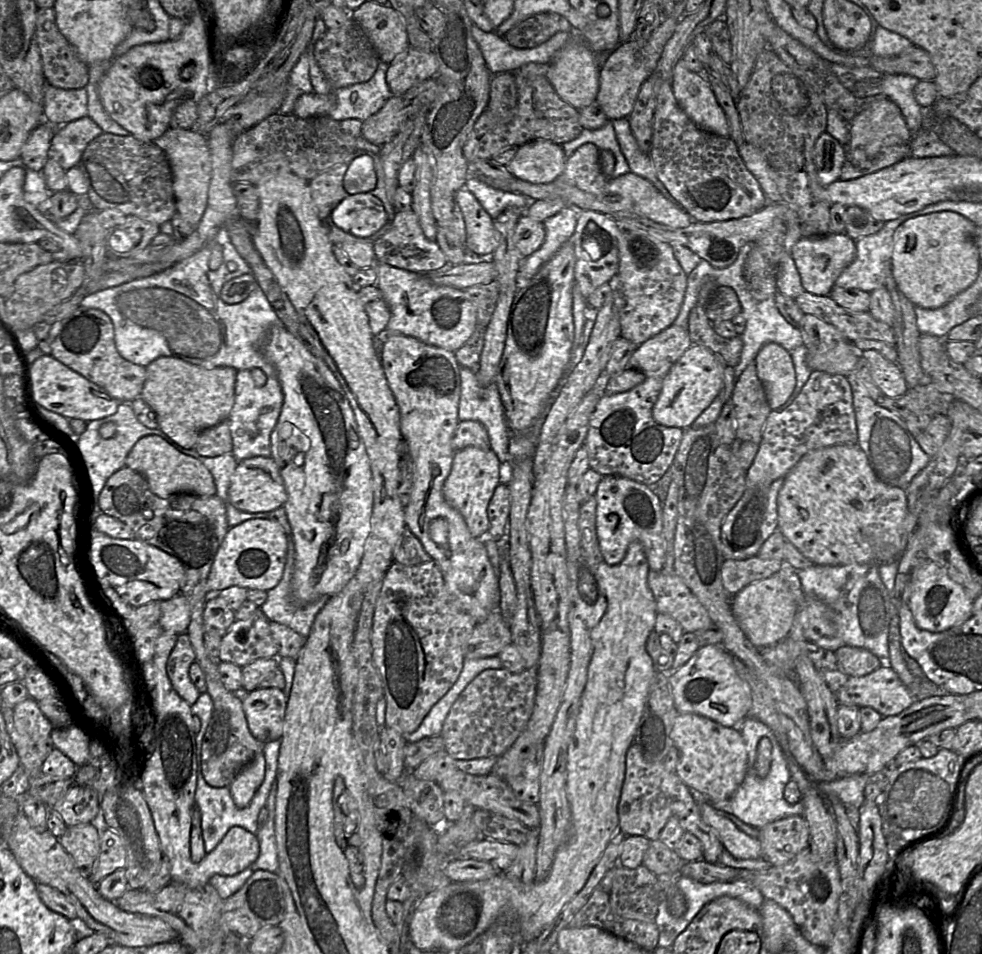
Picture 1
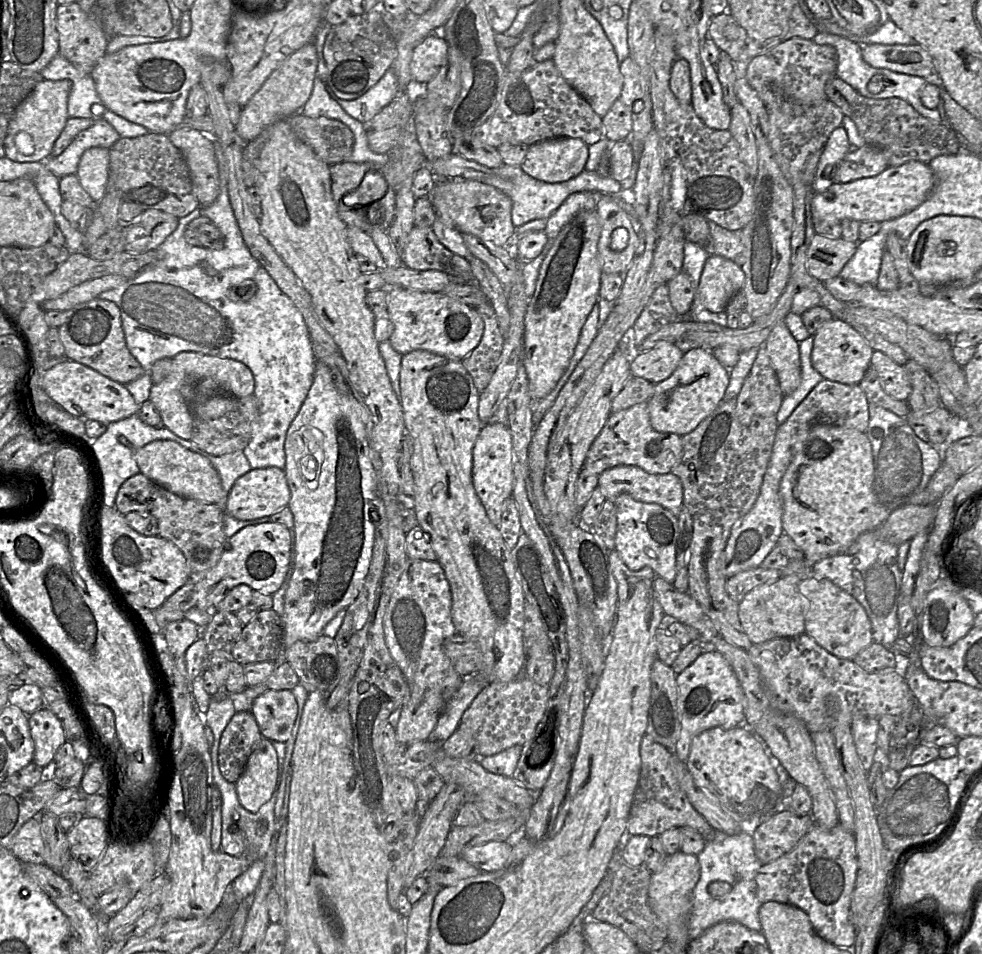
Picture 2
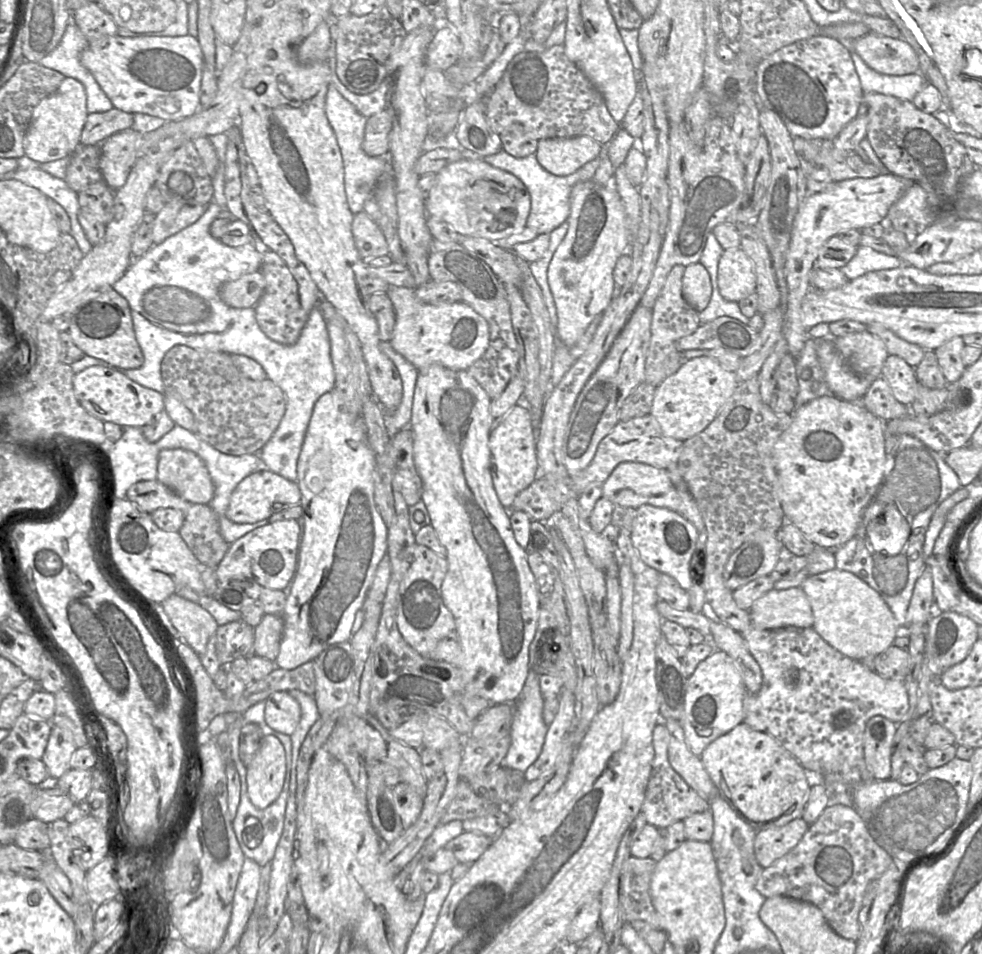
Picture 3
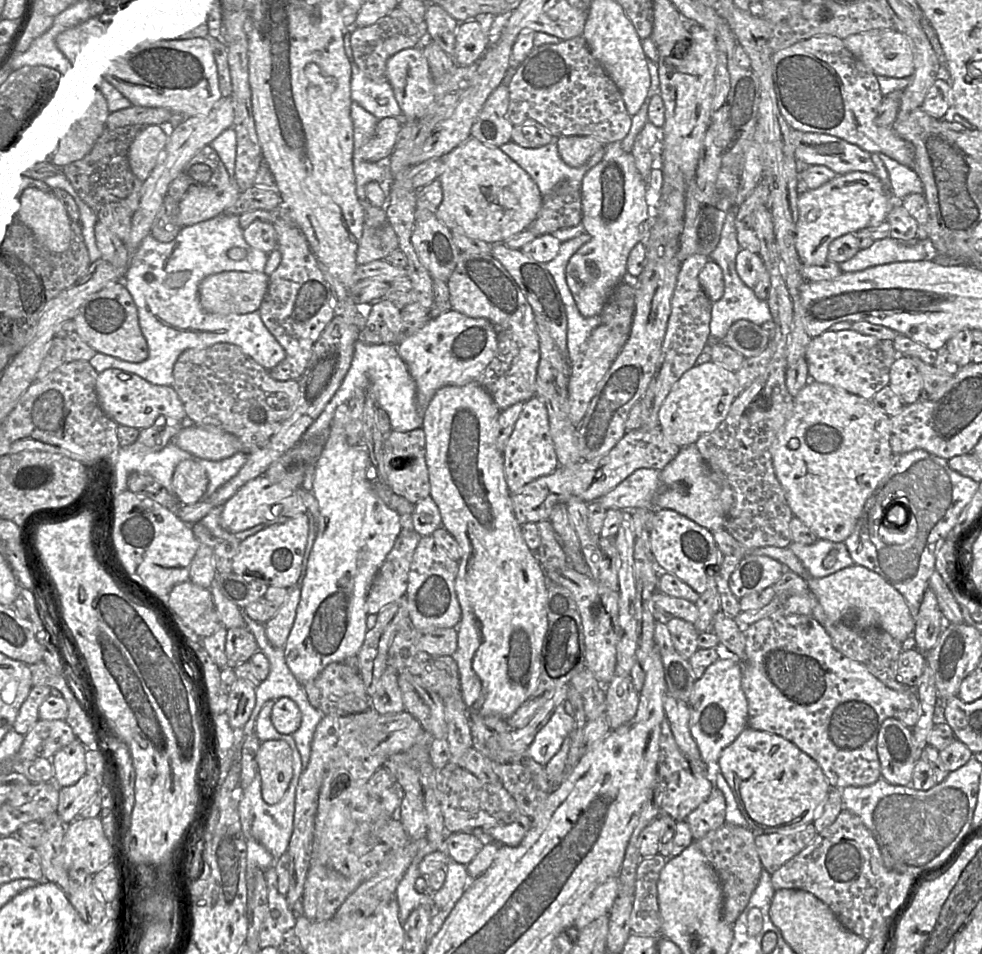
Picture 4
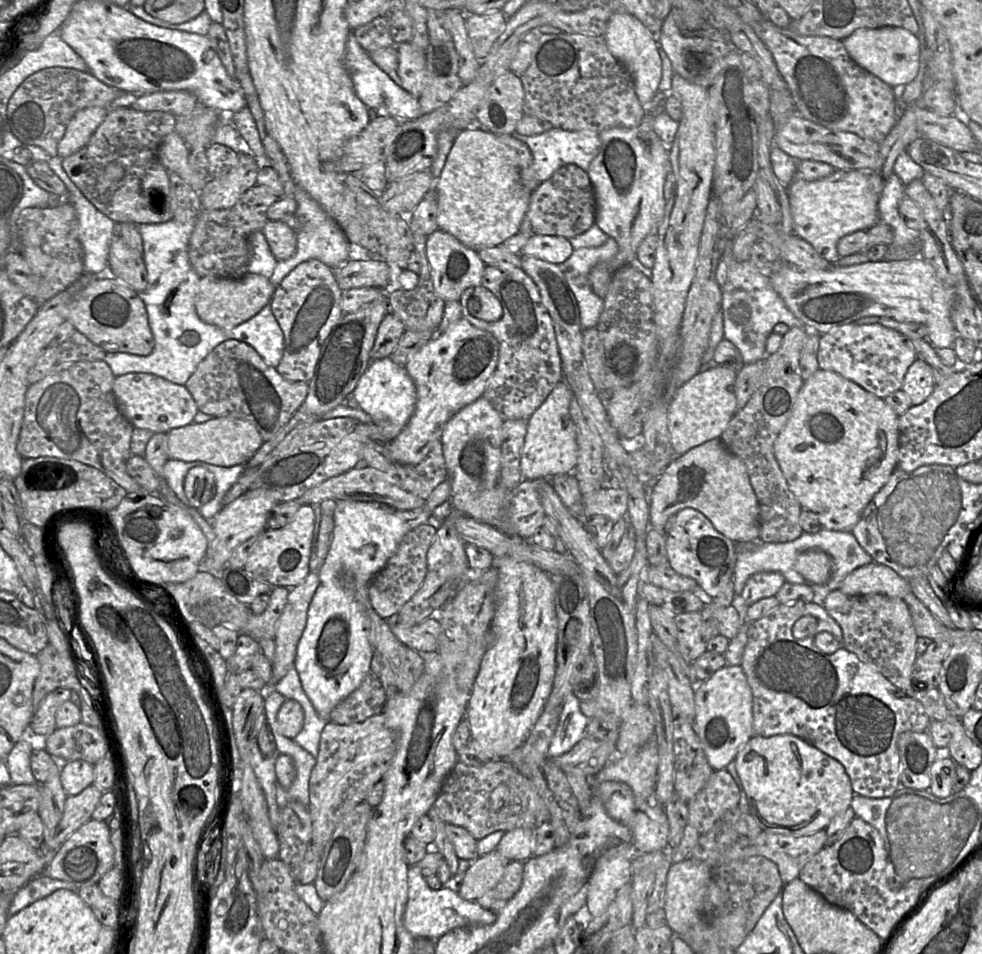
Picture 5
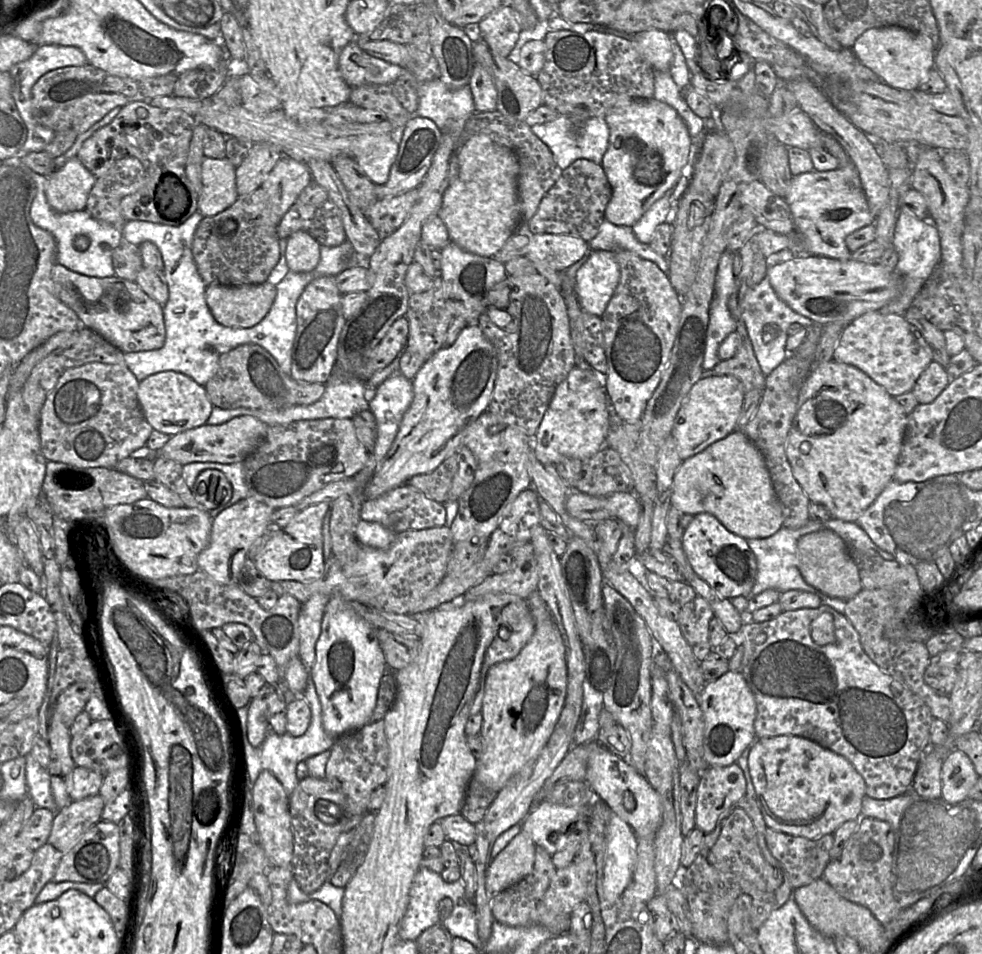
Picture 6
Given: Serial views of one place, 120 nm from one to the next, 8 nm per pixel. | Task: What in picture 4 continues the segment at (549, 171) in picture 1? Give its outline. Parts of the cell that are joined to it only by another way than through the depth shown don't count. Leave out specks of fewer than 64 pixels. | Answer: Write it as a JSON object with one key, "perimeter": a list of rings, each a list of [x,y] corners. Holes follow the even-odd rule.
{"perimeter":[[[571,136],[556,139],[561,159],[570,167],[580,167],[598,150],[603,143],[593,137]]]}

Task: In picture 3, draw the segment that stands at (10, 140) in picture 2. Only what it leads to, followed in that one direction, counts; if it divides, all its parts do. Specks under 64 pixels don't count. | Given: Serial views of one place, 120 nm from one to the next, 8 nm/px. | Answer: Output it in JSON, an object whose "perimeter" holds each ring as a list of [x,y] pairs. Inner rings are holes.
{"perimeter":[[[66,77],[53,95],[35,107],[24,139],[25,157],[34,162],[46,163],[73,155],[81,146],[81,133],[88,116],[86,102],[82,83]]]}

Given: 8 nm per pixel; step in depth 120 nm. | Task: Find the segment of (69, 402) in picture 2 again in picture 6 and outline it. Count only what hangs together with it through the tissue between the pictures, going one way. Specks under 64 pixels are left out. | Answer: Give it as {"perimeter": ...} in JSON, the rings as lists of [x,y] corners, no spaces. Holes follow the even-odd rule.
{"perimeter":[[[175,371],[146,377],[139,383],[137,396],[143,414],[153,429],[170,436],[207,424],[214,408],[204,386]]]}

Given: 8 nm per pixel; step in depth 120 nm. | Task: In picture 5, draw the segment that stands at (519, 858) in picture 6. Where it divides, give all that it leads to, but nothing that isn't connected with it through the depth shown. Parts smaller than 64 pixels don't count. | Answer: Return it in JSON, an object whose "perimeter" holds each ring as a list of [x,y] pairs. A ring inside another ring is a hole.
{"perimeter":[[[496,850],[477,857],[462,875],[458,894],[466,900],[478,900],[501,881],[510,862]]]}

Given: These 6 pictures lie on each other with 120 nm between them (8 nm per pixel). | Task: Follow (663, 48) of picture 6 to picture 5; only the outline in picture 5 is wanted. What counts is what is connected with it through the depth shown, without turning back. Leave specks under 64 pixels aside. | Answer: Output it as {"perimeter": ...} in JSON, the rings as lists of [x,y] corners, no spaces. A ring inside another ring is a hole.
{"perimeter":[[[627,13],[614,14],[608,21],[603,37],[611,54],[631,74],[640,103],[647,104],[659,92],[662,77],[661,51],[656,37],[637,18]]]}

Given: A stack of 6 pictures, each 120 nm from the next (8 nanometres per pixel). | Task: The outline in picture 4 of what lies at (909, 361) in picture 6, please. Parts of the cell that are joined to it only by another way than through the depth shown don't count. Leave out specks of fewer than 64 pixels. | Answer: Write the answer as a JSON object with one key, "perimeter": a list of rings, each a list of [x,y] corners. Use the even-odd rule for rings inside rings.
{"perimeter":[[[854,330],[826,331],[811,338],[806,351],[810,380],[829,384],[851,394],[871,400],[873,396],[890,384],[890,368],[899,356],[891,340],[880,340],[874,336],[863,335]]]}

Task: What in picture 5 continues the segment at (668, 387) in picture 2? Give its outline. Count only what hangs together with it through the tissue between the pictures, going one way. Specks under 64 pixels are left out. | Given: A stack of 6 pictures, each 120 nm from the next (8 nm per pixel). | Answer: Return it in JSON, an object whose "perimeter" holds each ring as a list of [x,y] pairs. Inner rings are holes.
{"perimeter":[[[718,365],[697,373],[678,389],[667,413],[671,442],[678,457],[709,440],[721,437],[737,412],[736,379],[734,367]]]}

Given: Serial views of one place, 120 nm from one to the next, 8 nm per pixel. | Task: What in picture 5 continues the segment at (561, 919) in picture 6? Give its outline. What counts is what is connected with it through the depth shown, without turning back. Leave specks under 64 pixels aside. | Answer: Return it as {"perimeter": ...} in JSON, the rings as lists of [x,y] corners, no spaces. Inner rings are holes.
{"perimeter":[[[511,861],[507,865],[501,881],[477,900],[482,908],[497,912],[514,897],[522,884],[523,863]]]}

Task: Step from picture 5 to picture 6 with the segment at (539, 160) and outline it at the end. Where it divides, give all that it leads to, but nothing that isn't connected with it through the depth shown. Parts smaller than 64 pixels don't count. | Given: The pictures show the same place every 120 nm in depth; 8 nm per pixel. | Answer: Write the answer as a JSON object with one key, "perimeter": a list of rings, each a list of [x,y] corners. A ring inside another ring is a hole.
{"perimeter":[[[559,114],[553,121],[533,126],[532,132],[549,147],[555,162],[562,170],[578,159],[586,159],[594,163],[601,164],[603,156],[609,145],[610,132],[605,118],[589,119],[585,124],[584,133],[580,136],[574,133],[574,122],[572,121],[571,116],[561,114]]]}

